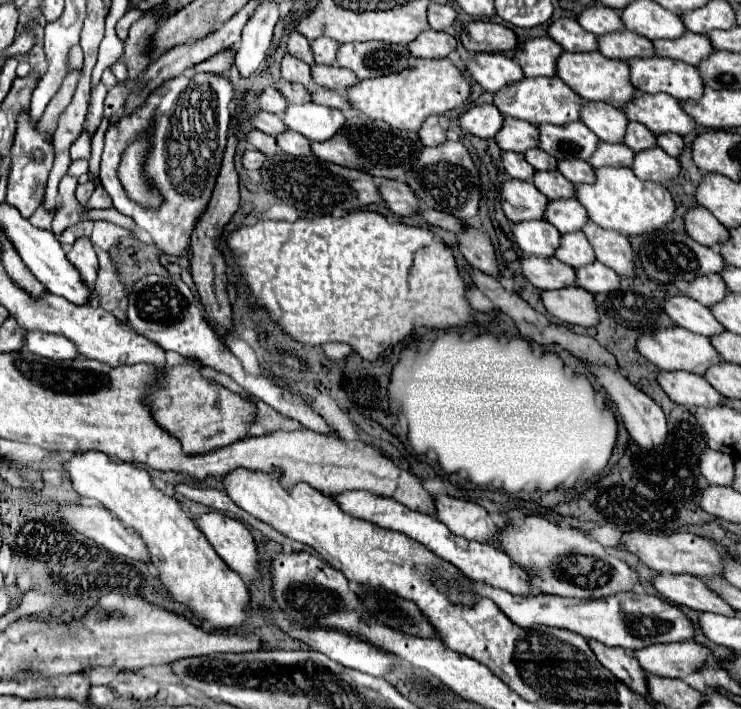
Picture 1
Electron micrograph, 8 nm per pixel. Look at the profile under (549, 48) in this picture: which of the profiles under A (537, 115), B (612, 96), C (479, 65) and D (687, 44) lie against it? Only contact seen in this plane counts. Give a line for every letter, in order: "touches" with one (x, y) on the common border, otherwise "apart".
A: touches (538, 76)
B: touches (554, 63)
C: touches (519, 66)
D: apart

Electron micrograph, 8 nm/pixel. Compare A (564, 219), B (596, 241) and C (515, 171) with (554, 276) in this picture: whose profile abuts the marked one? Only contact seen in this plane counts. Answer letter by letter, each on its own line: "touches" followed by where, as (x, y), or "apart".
A: apart
B: apart
C: apart

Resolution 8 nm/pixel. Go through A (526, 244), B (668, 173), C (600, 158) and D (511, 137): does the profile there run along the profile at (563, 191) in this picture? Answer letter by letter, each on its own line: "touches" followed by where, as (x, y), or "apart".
A: apart
B: apart
C: apart
D: apart

